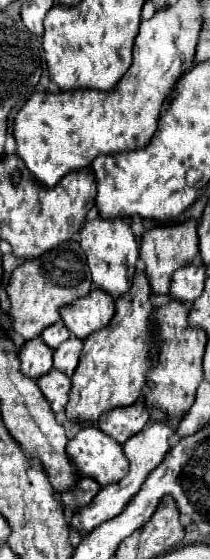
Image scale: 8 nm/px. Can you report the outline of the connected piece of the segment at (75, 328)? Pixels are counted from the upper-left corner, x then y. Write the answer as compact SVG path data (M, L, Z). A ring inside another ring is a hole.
M92 289L86 297L80 297L78 301L64 305L60 309L62 321L68 327L68 331L78 337L86 339L98 329L104 329L114 317L114 297L104 293L102 289Z

